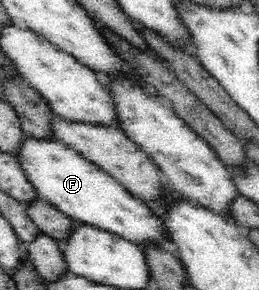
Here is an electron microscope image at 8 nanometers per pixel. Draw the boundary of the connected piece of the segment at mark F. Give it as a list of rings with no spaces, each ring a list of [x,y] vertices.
[[[25,137],[18,155],[25,175],[37,190],[39,200],[28,205],[29,217],[43,234],[66,242],[75,223],[87,224],[109,231],[139,246],[162,248],[168,233],[162,216],[155,214],[143,200],[135,197],[114,177],[92,164],[61,140],[41,140]]]

